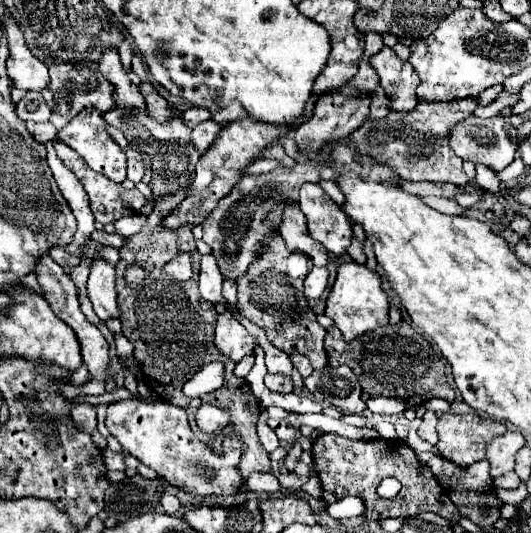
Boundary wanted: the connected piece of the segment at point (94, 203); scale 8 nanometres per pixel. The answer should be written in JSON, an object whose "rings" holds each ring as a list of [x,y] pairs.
{"rings":[[[59,140],[54,141],[54,148],[64,166],[70,168],[70,170],[78,176],[78,180],[82,182],[82,186],[84,186],[84,190],[86,190],[86,194],[88,194],[88,198],[90,198],[90,210],[92,210],[96,222],[100,222],[100,224],[110,224],[110,222],[116,222],[116,220],[122,218],[122,216],[140,214],[140,208],[146,204],[146,198],[144,198],[136,188],[134,188],[134,190],[126,190],[126,188],[122,188],[120,184],[114,184],[112,180],[104,178],[102,174],[96,174],[92,168],[86,166],[86,162],[84,162],[76,151]]]}

